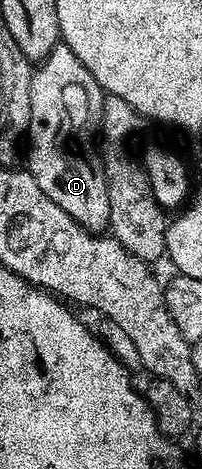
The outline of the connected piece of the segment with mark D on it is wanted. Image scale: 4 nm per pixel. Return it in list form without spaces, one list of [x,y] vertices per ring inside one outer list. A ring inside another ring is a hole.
[[[59,44],[30,76],[30,128],[24,166],[48,196],[85,230],[102,232],[110,225],[110,197],[102,159],[96,149],[104,91],[80,64],[72,48]]]

